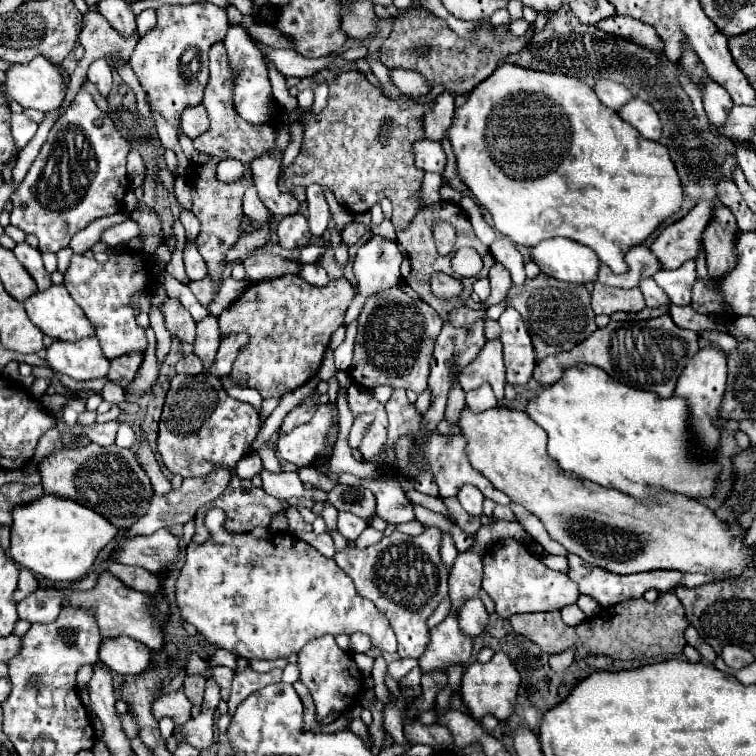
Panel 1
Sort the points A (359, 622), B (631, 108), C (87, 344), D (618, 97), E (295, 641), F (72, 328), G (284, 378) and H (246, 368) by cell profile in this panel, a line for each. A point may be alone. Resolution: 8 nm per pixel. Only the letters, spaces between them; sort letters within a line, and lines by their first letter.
A E
B
C
D
F
G H

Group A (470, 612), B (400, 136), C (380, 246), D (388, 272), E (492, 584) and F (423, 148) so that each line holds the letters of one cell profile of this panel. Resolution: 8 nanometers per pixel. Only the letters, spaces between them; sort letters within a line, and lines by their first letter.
A
B
C D
E
F

